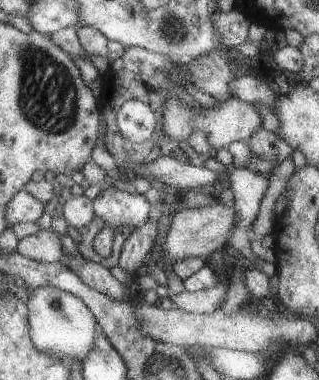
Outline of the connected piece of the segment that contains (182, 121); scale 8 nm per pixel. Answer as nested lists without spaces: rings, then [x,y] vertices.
[[[170,96],[164,100],[160,123],[164,135],[178,143],[186,141],[191,132],[199,129],[205,134],[206,141],[213,152],[225,148],[232,141],[244,143],[260,128],[260,117],[252,104],[243,102],[234,96],[218,102],[217,106],[211,109],[203,108],[194,101],[185,102],[182,97]]]

